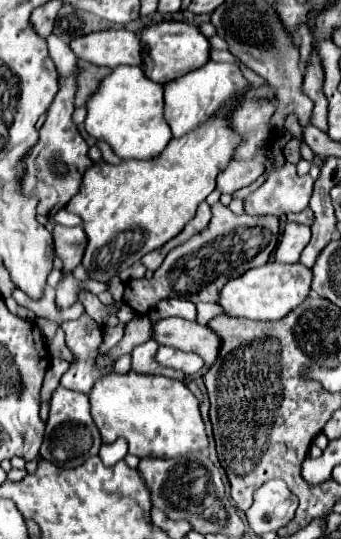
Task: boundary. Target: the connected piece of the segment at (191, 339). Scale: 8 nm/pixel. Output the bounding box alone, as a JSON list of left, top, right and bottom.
[154,317,222,365]

